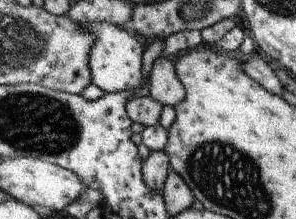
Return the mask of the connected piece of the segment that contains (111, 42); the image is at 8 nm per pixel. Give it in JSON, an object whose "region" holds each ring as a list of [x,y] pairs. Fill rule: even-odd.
{"region":[[[93,21],[80,26],[94,36],[93,46],[89,53],[89,68],[92,83],[105,93],[141,88],[144,83],[142,58],[144,48],[128,28],[108,22]]]}

